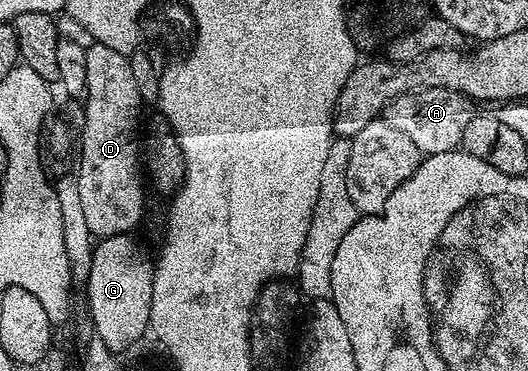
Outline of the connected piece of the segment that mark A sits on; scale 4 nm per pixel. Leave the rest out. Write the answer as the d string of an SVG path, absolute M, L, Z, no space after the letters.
M420 89L405 93L392 99L384 110L384 120L404 131L404 135L416 143L423 155L455 152L461 146L464 131L475 115L475 102L462 93L453 93L447 89Z

